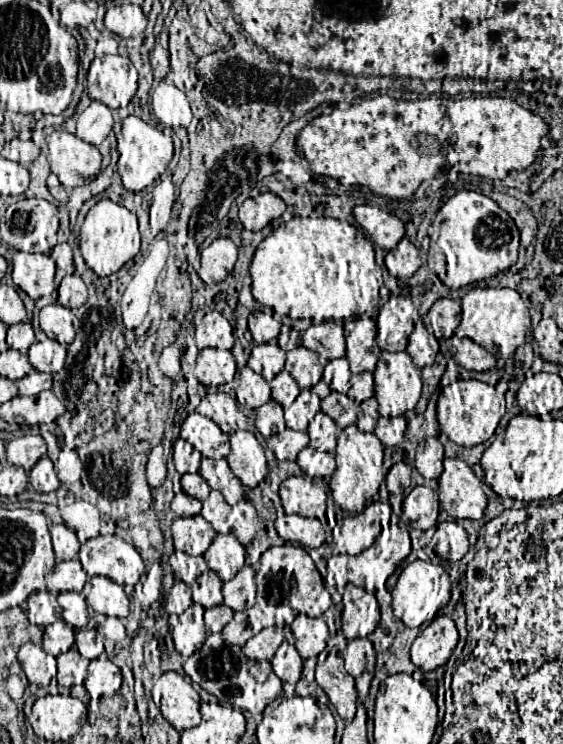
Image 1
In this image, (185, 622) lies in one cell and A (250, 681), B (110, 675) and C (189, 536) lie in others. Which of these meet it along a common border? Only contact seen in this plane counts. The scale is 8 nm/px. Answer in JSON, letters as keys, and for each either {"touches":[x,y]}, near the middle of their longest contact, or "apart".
{"A":{"touches":[197,649]},"B":"apart","C":"apart"}

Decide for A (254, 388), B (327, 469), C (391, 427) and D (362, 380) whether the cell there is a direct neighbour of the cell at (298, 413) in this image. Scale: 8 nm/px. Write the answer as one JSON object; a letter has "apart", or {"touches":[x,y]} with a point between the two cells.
{"A":"apart","B":"apart","C":"apart","D":"apart"}

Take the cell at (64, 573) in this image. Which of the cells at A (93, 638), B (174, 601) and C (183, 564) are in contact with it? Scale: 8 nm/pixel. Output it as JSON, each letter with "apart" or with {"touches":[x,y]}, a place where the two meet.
{"A":"apart","B":"apart","C":"apart"}

